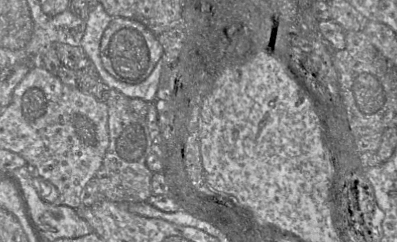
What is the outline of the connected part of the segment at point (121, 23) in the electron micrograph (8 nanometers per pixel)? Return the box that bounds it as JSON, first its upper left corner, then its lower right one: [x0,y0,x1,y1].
[100,17,162,84]

